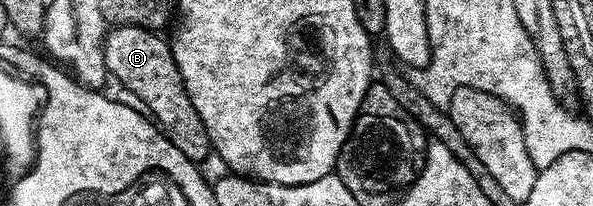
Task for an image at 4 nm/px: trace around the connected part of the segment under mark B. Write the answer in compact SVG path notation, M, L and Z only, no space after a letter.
M119 25L111 28L102 42L106 72L119 81L123 89L134 92L148 110L162 134L184 155L195 163L202 163L206 156L211 156L210 136L196 111L192 99L182 82L176 59L170 50L170 41L162 38L155 30L141 29L135 25Z

